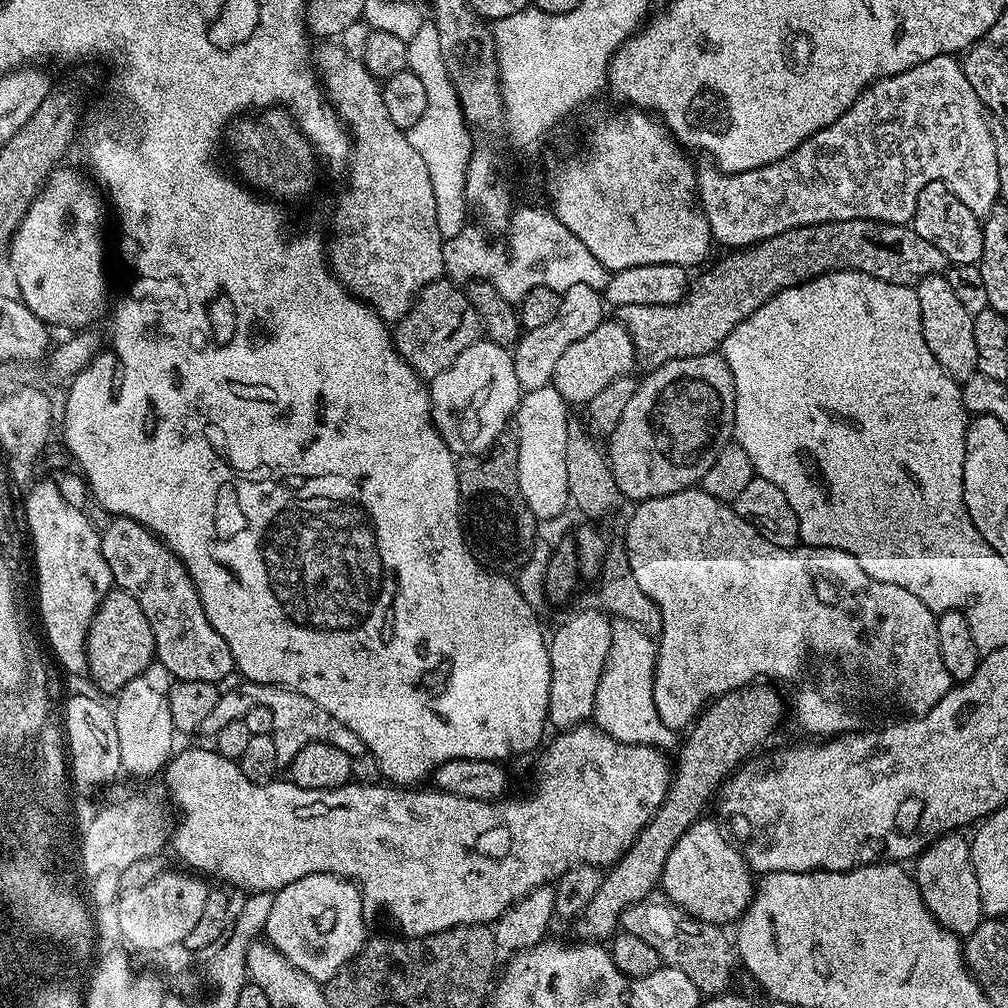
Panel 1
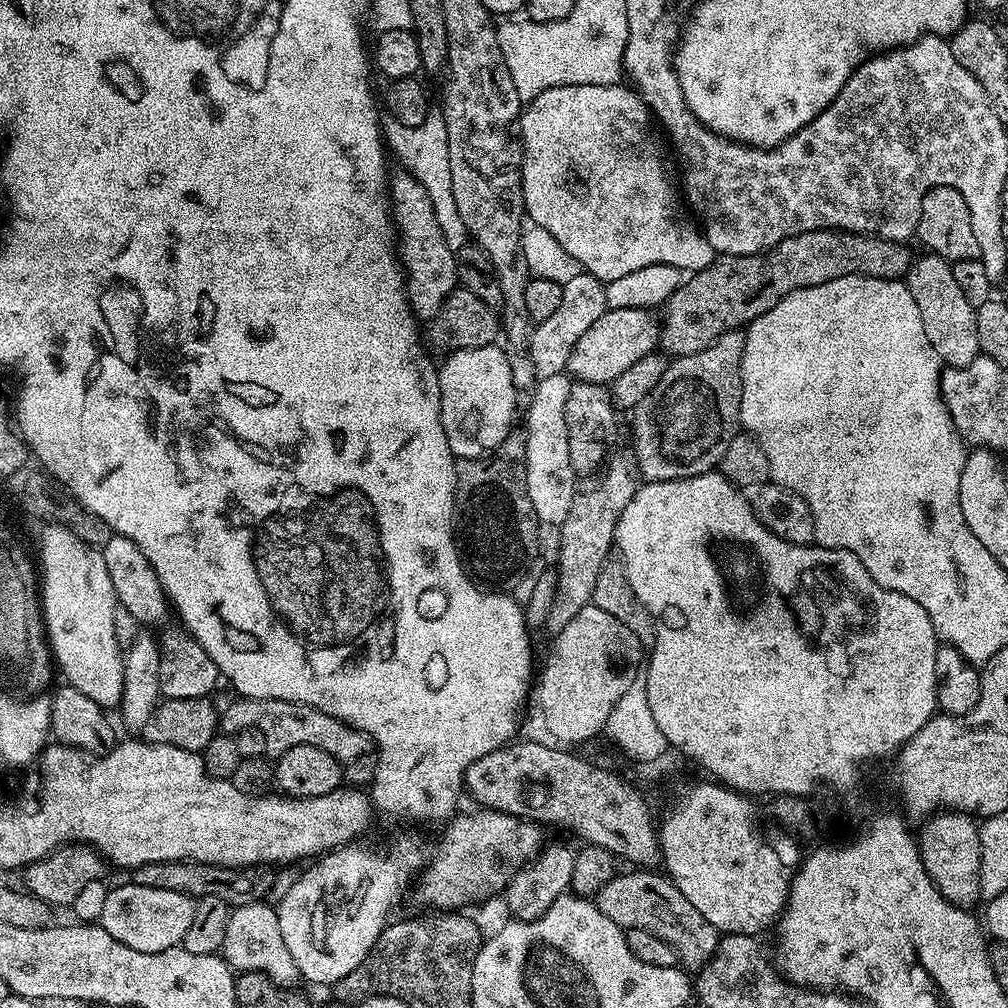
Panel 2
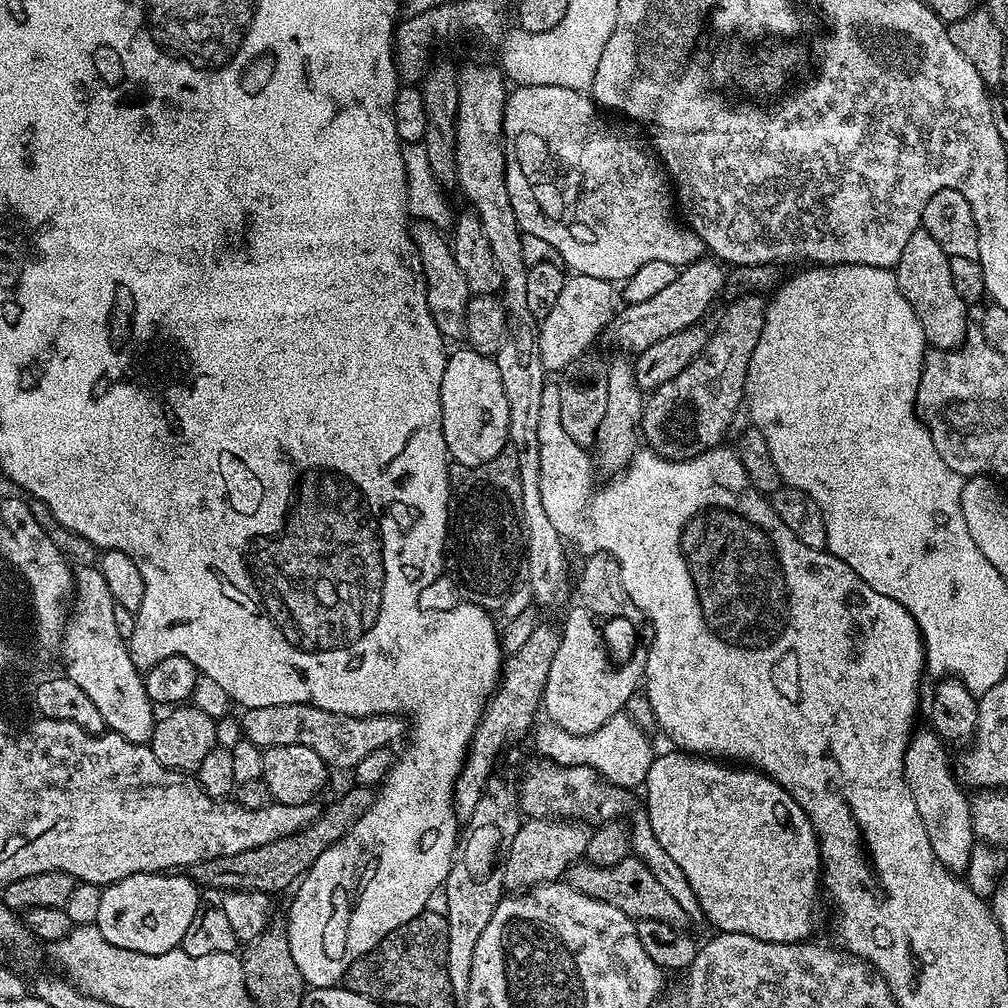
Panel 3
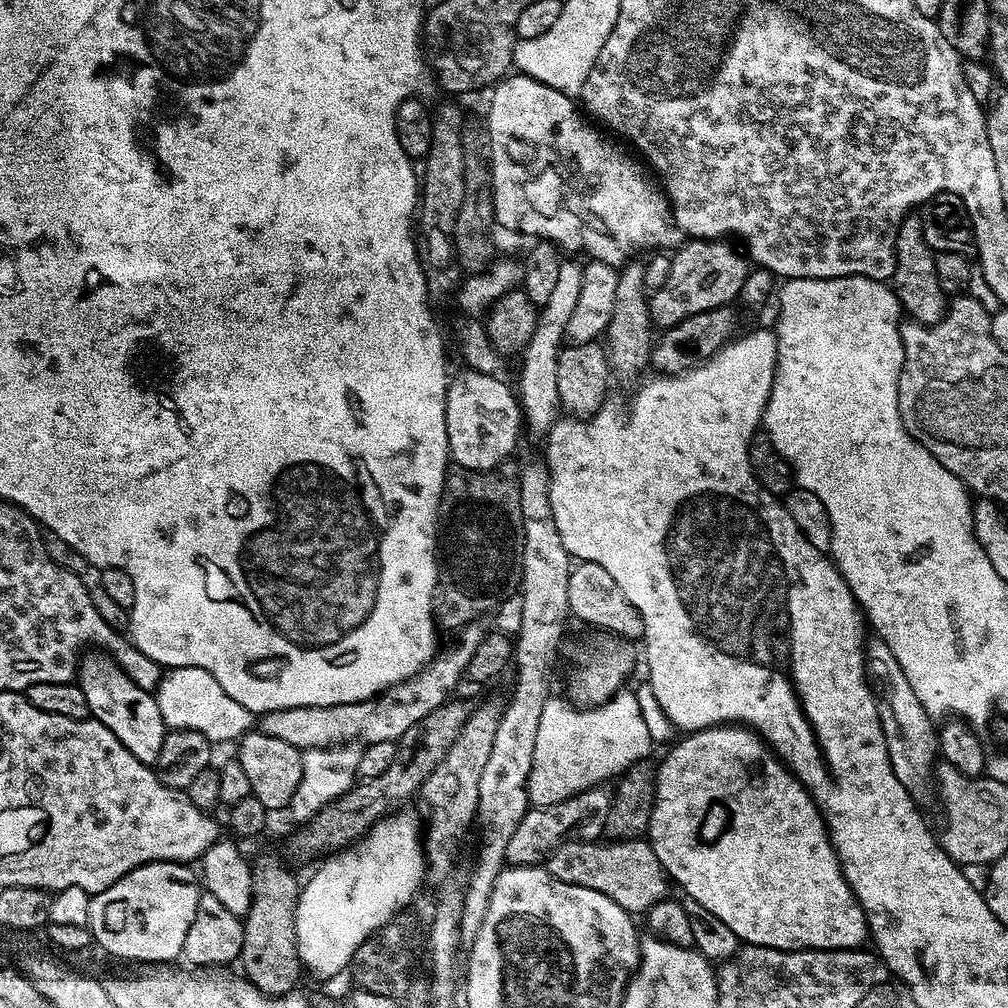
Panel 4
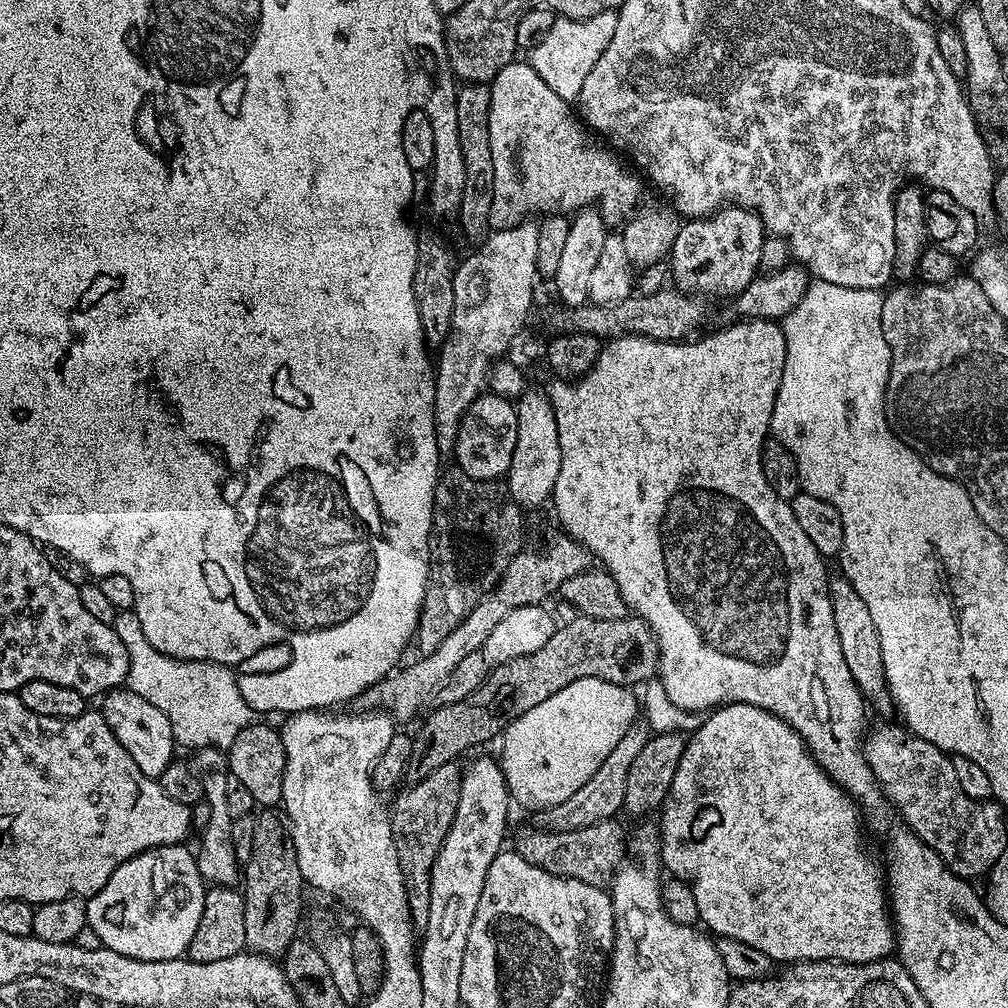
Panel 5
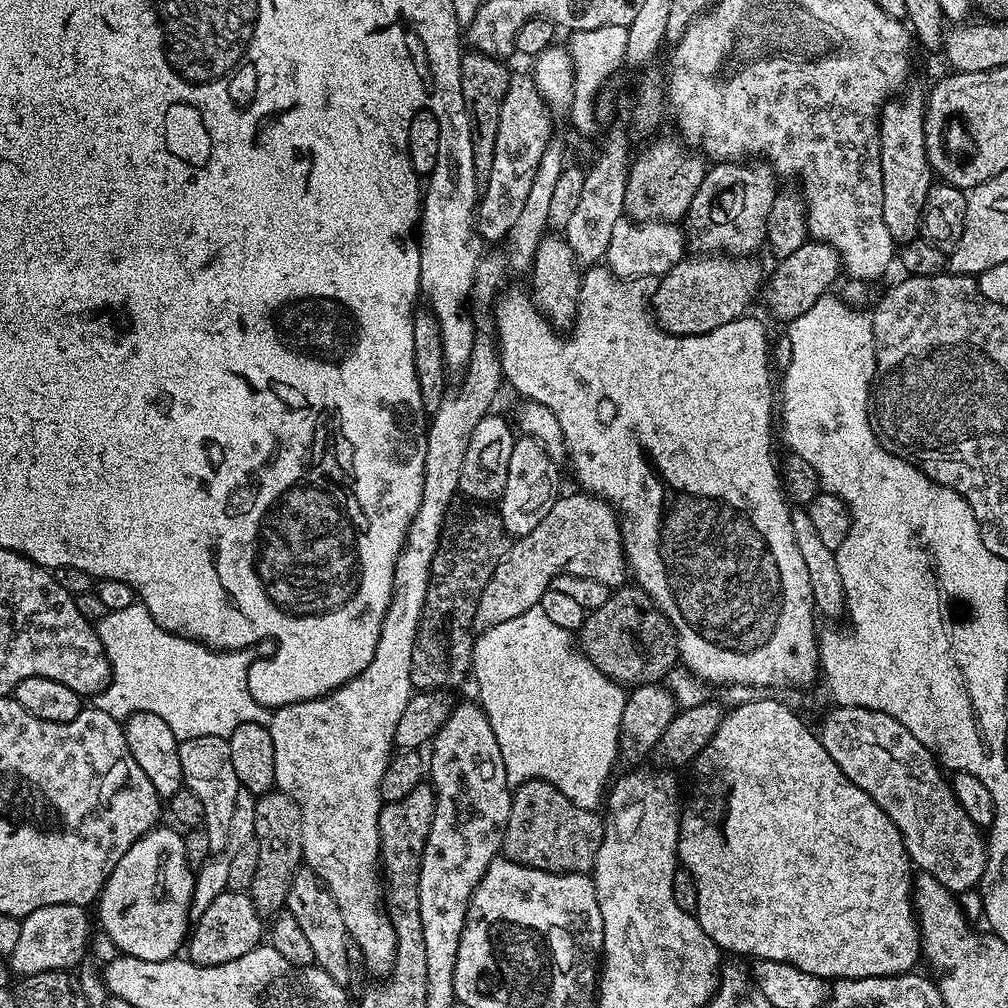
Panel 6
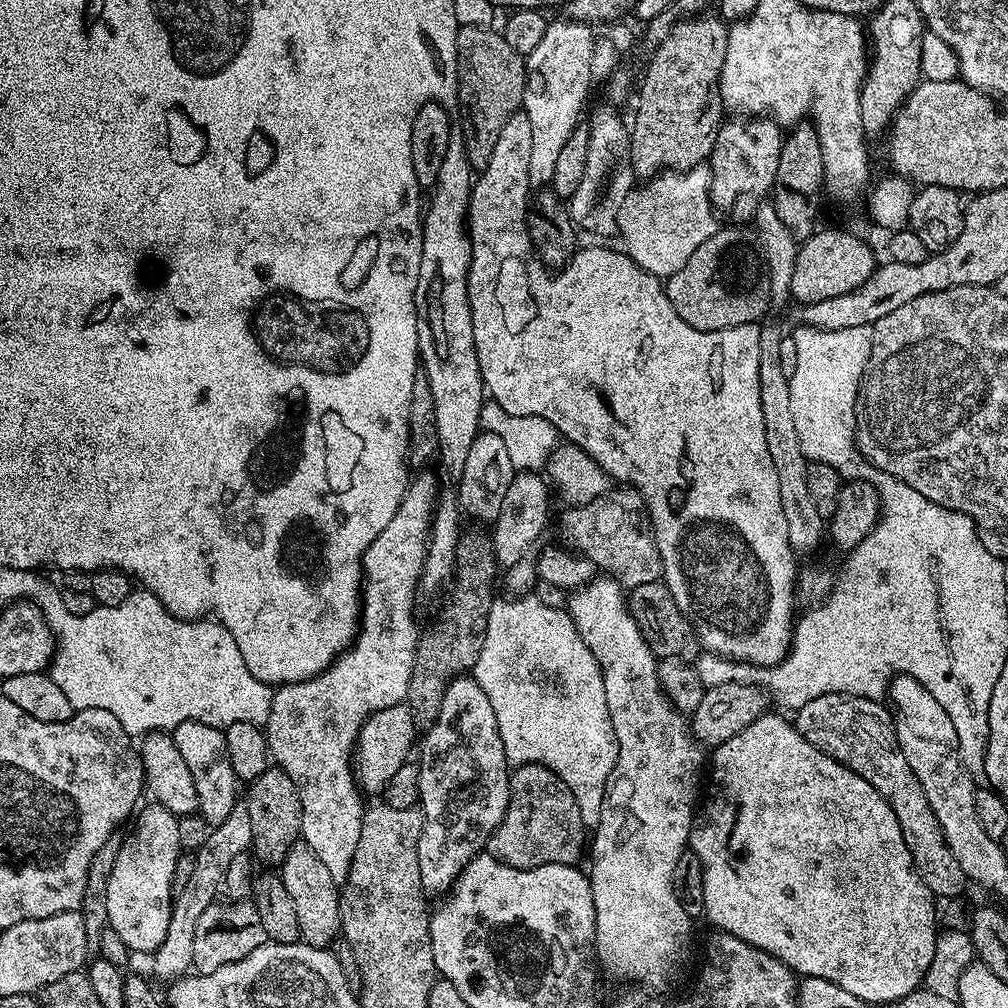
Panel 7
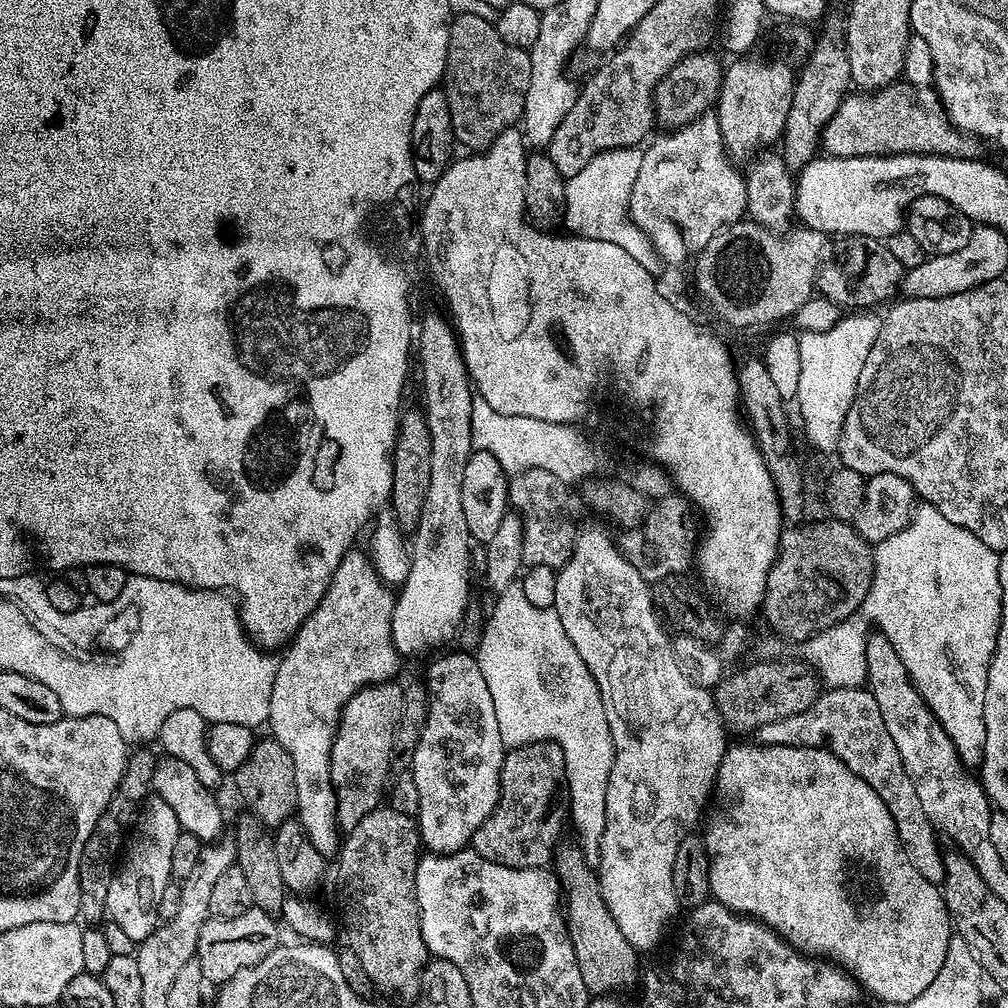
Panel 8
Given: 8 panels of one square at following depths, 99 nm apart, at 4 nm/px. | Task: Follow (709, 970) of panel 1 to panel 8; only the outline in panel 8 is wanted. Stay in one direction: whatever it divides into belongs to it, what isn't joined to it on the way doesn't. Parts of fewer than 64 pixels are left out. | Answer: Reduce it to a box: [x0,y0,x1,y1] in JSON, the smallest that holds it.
[471,741,570,868]

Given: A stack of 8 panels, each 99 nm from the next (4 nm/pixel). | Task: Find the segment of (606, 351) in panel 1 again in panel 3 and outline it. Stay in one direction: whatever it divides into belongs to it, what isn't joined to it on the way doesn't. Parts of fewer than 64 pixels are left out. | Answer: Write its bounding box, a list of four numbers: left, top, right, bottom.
[610,258,726,354]

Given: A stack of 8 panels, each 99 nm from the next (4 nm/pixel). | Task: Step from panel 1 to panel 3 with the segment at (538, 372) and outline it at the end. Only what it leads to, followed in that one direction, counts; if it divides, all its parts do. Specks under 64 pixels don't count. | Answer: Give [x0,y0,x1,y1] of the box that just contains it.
[538,274,614,374]

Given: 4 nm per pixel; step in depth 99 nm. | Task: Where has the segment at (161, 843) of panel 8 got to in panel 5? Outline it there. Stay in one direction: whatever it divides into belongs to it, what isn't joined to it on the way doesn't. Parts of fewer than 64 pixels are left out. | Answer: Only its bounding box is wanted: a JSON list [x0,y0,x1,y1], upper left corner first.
[87,844,206,960]

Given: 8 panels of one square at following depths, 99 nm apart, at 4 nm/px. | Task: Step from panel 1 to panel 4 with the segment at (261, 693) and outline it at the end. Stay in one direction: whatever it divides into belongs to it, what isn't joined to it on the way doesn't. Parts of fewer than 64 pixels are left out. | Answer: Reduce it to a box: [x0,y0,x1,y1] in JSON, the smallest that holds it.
[259,622,486,750]

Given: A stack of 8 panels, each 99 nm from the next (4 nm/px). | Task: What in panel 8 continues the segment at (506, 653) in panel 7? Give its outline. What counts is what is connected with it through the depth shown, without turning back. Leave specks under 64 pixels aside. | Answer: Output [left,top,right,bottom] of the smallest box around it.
[474,582,616,862]

